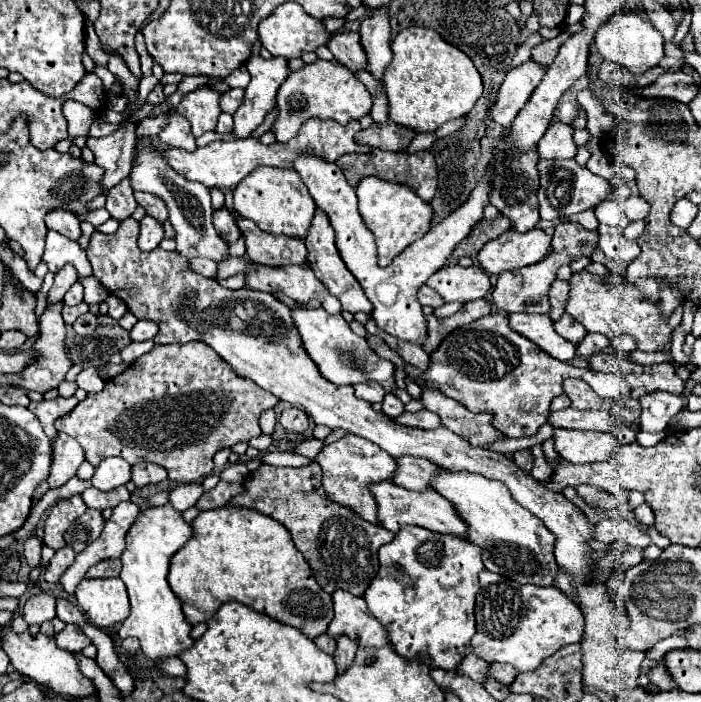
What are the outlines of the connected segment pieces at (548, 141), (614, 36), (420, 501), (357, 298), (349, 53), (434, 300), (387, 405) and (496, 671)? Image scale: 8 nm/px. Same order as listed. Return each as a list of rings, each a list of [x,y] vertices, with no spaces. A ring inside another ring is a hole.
[[[555,122],[547,128],[545,136],[539,140],[539,156],[557,160],[557,158],[575,158],[577,144],[573,142],[573,128],[563,122]]]
[[[623,10],[613,14],[595,34],[595,46],[599,54],[609,62],[623,64],[633,74],[643,74],[659,64],[663,58],[663,42],[665,40],[661,32],[647,18],[641,18],[639,14],[625,14]]]
[[[383,480],[377,484],[369,484],[369,492],[373,492],[373,498],[377,502],[379,524],[391,532],[397,532],[405,524],[413,524],[413,526],[423,526],[423,528],[429,528],[429,530],[441,532],[441,534],[455,534],[459,538],[467,536],[467,526],[457,516],[453,504],[449,504],[449,500],[439,496],[435,490],[413,492],[413,490],[393,484],[391,480]]]
[[[315,212],[313,220],[311,220],[311,226],[309,226],[309,232],[305,234],[305,246],[307,246],[307,252],[309,252],[309,264],[311,264],[311,270],[315,272],[315,276],[327,286],[329,294],[337,296],[343,304],[343,310],[347,312],[365,312],[369,314],[373,308],[371,308],[371,302],[367,300],[361,284],[357,282],[357,278],[347,270],[345,262],[341,260],[339,256],[339,250],[335,248],[335,232],[333,232],[333,226],[329,224],[329,218],[325,216],[325,212]]]
[[[343,32],[343,34],[333,34],[333,38],[329,40],[327,48],[333,52],[335,60],[345,64],[347,68],[359,72],[359,70],[367,70],[367,56],[365,50],[359,42],[359,34],[357,32]]]
[[[423,286],[419,290],[419,302],[423,306],[431,306],[431,308],[439,308],[445,304],[445,300],[441,300],[441,296],[437,296],[437,292],[433,292],[429,286]]]
[[[387,394],[383,400],[383,414],[391,416],[391,418],[403,414],[403,402],[395,394]]]
[[[491,664],[489,666],[489,676],[493,676],[501,684],[511,684],[517,678],[517,670],[509,668],[509,664]]]

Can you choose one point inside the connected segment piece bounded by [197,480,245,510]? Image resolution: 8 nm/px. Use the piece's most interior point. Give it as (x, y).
(223, 492)

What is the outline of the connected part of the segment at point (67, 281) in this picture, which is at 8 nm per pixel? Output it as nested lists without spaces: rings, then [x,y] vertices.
[[[65,264],[65,268],[61,268],[61,272],[55,274],[55,282],[53,282],[53,288],[49,290],[49,296],[47,296],[47,302],[49,304],[55,304],[55,302],[61,302],[67,288],[71,288],[75,282],[77,282],[77,270],[71,268],[71,264]]]

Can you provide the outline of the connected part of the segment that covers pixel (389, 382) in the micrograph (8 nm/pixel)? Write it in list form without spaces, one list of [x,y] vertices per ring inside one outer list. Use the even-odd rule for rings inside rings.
[[[297,304],[291,308],[293,324],[299,330],[301,346],[305,352],[309,352],[309,358],[317,364],[317,370],[323,378],[329,382],[341,386],[341,384],[359,384],[367,380],[379,382],[387,392],[395,388],[395,364],[391,360],[379,358],[367,344],[365,338],[359,338],[351,332],[349,324],[343,320],[341,314],[327,314],[323,308],[307,308],[305,304]],[[373,364],[373,370],[365,370],[365,366]]]

